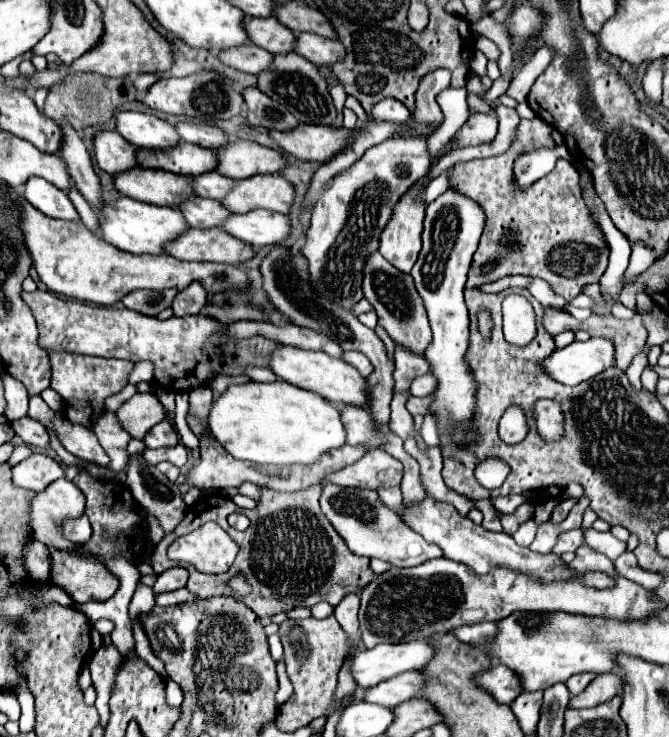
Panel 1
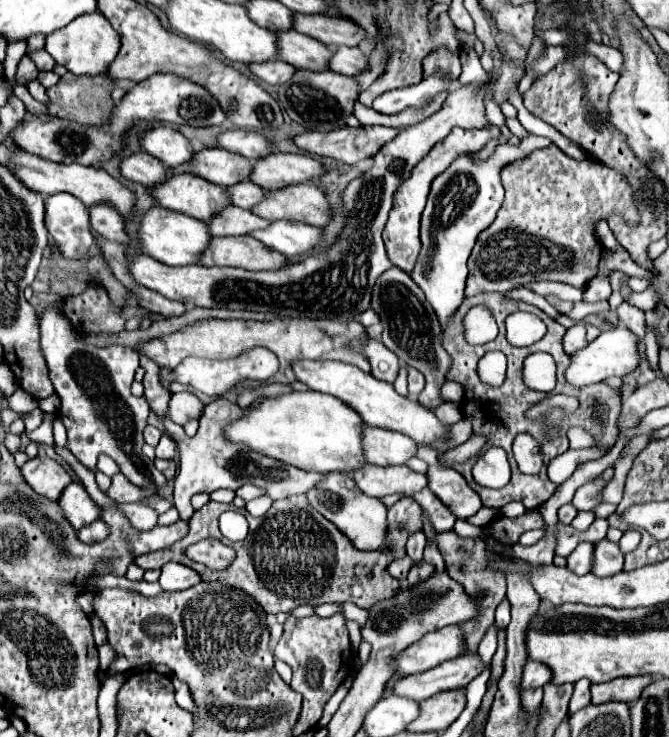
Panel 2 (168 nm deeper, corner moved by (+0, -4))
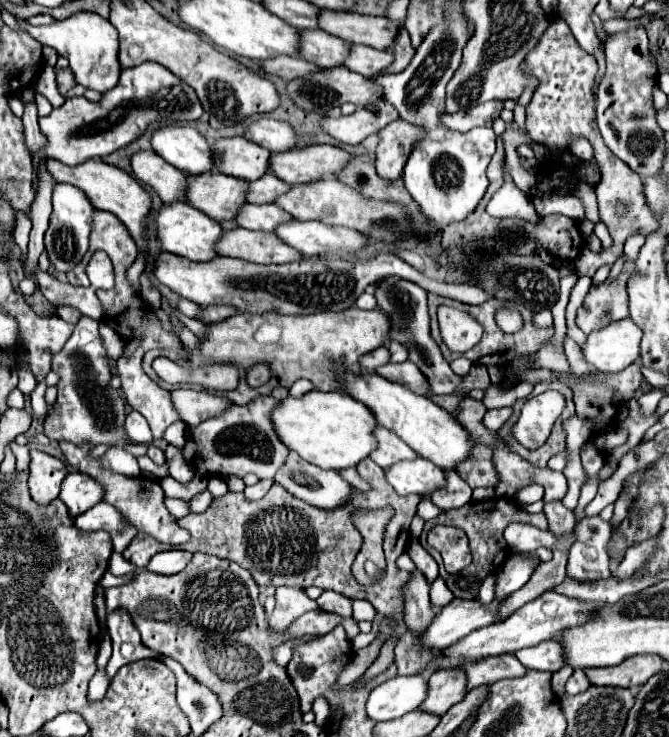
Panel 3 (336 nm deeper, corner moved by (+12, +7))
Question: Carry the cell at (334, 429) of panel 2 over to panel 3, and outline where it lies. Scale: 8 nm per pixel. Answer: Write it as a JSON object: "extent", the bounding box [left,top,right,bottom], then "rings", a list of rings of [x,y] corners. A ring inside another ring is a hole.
{"extent":[272,390,376,470],"rings":[[[310,390],[300,398],[288,396],[274,408],[272,424],[276,436],[286,444],[288,450],[298,452],[304,460],[324,470],[358,466],[358,462],[364,460],[372,452],[372,448],[376,448],[376,440],[372,436],[376,420],[372,412],[362,402],[338,390]]]}

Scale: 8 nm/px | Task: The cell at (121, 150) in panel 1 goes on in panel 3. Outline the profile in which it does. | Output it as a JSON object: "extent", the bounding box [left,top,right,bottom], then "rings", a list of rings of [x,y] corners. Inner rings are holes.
{"extent":[130,150,186,202],"rings":[[[140,150],[130,156],[130,164],[134,176],[152,186],[154,192],[162,198],[162,202],[178,202],[184,200],[186,176],[166,160],[162,160],[152,150]]]}

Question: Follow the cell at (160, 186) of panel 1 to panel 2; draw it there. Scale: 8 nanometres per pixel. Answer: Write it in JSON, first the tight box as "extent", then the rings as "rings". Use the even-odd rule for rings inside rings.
{"extent":[150,173,232,221],"rings":[[[192,173],[174,175],[166,183],[152,187],[150,193],[158,205],[196,217],[200,221],[210,221],[224,207],[232,205],[224,187],[200,179]]]}

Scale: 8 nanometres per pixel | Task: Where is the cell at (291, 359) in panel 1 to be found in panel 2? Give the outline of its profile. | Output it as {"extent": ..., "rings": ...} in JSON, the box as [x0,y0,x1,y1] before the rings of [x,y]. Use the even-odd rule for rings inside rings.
{"extent":[294,359,450,447],"rings":[[[304,359],[304,361],[294,363],[294,373],[296,373],[298,381],[306,383],[310,389],[334,395],[340,401],[352,405],[360,413],[364,423],[408,435],[418,445],[432,447],[434,443],[444,441],[450,433],[450,427],[444,425],[442,421],[438,421],[438,417],[434,415],[432,409],[428,409],[428,407],[420,405],[418,401],[412,401],[404,395],[398,395],[390,383],[378,381],[370,373],[364,373],[362,369],[358,369],[356,365],[348,365],[348,363],[340,363],[340,361],[306,361]]]}

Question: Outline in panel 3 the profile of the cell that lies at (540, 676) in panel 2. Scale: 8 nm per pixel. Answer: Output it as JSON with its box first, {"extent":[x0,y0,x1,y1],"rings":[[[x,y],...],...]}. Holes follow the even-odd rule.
{"extent":[514,640,564,672],"rings":[[[546,640],[544,644],[536,644],[530,648],[522,648],[514,656],[528,668],[538,672],[556,672],[564,666],[562,646],[556,640]]]}

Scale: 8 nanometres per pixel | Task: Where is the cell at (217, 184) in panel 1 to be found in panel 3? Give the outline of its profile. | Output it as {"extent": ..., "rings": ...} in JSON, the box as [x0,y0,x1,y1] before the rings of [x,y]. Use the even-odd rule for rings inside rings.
{"extent":[246,174,290,204],"rings":[[[264,174],[254,182],[248,182],[246,202],[252,204],[272,204],[280,194],[284,194],[290,186],[278,180],[274,174]]]}

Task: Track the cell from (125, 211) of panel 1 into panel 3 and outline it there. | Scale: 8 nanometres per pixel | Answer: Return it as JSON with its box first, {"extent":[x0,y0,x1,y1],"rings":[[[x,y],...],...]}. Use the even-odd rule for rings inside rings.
{"extent":[156,202,222,262],"rings":[[[172,202],[172,204],[164,204],[158,212],[156,212],[156,236],[160,242],[160,248],[164,252],[194,260],[194,262],[206,262],[212,260],[214,254],[214,242],[220,238],[222,228],[218,222],[210,220],[204,212],[192,208],[186,202]]]}

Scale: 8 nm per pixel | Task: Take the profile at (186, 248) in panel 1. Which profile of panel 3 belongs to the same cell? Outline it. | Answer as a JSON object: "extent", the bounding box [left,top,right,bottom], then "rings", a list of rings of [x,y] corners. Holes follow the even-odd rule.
{"extent":[214,230,304,264],"rings":[[[226,230],[214,246],[218,256],[242,258],[256,264],[288,264],[302,260],[304,256],[276,238],[274,232],[252,230]]]}

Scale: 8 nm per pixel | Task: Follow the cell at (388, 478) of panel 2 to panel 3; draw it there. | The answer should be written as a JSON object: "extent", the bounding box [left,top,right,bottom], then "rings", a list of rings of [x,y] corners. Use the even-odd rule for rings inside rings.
{"extent":[384,456,444,494],"rings":[[[418,456],[416,460],[402,460],[384,470],[386,480],[398,494],[426,494],[444,486],[444,472],[436,464]]]}

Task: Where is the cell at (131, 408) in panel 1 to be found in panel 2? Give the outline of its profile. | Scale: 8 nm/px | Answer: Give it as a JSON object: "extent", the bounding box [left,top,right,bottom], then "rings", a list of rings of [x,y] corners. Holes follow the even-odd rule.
{"extent":[168,391,204,425],"rings":[[[190,391],[184,393],[174,393],[170,399],[170,409],[168,409],[168,417],[178,423],[178,425],[186,425],[192,419],[198,419],[204,411],[204,403]]]}

